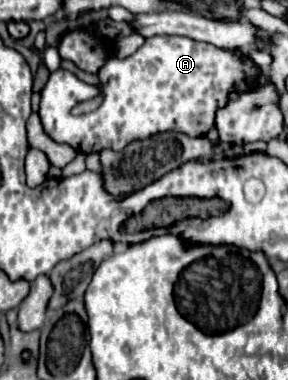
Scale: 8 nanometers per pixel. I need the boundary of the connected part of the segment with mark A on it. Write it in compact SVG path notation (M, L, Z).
M152 37L130 57L118 59L112 57L98 73L100 77L100 91L102 91L102 105L92 113L72 115L72 107L80 101L88 101L96 97L96 85L88 85L76 79L74 73L66 69L58 69L50 75L46 87L42 89L40 101L40 119L44 131L56 141L74 147L80 153L98 153L102 149L120 151L132 139L146 139L152 133L160 131L184 131L186 135L206 135L208 129L214 125L214 113L224 99L228 99L228 91L238 91L254 83L256 75L260 73L258 65L250 59L242 59L240 51L228 51L212 47L210 43L200 43L188 37Z

